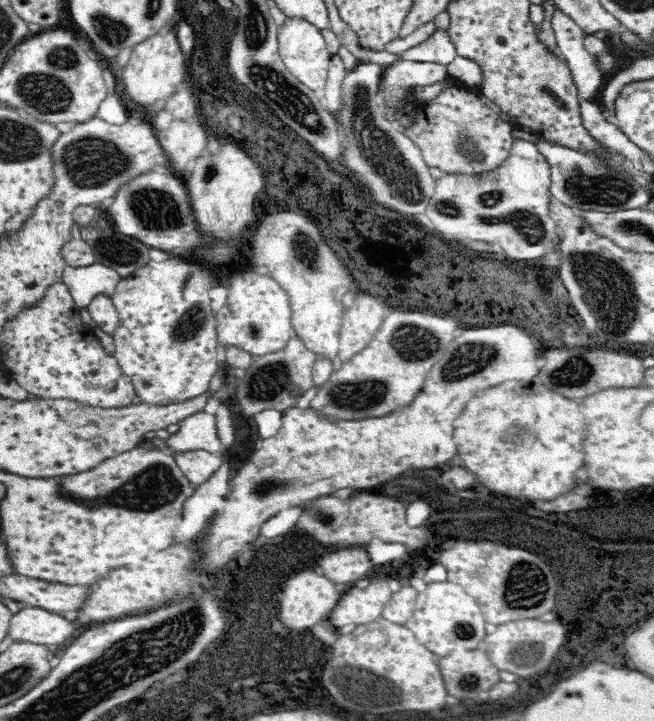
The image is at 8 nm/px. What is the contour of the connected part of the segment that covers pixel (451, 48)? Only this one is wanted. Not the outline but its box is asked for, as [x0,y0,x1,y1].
[401,28,457,66]

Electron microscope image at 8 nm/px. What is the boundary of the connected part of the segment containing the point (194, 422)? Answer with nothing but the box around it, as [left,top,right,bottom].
[165,412,221,456]

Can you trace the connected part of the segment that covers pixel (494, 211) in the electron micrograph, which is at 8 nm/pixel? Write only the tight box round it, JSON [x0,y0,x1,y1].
[432,137,557,240]

